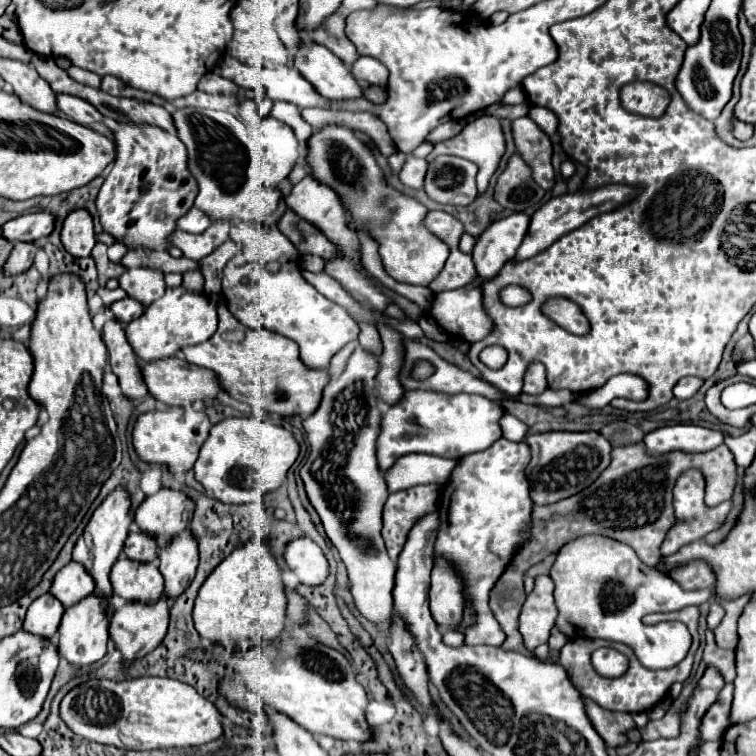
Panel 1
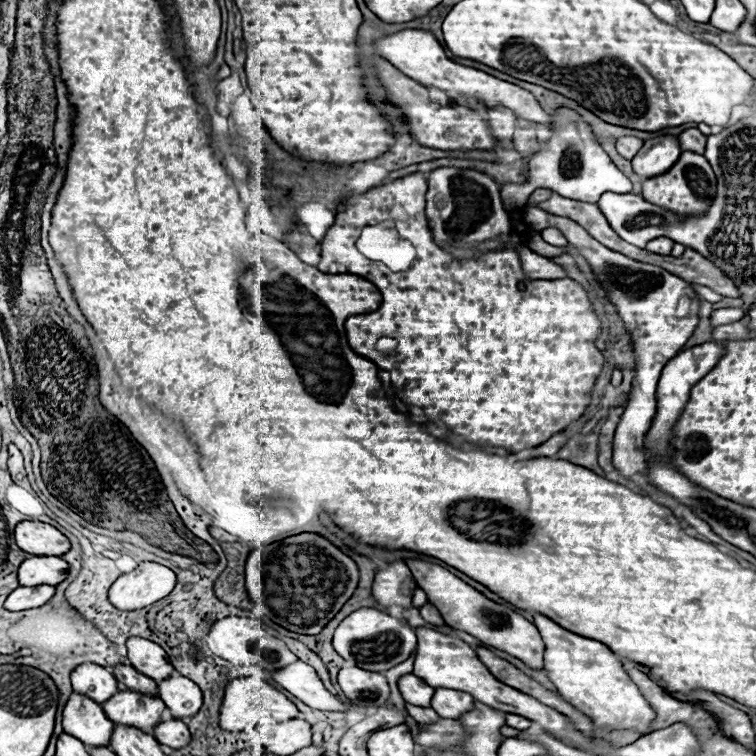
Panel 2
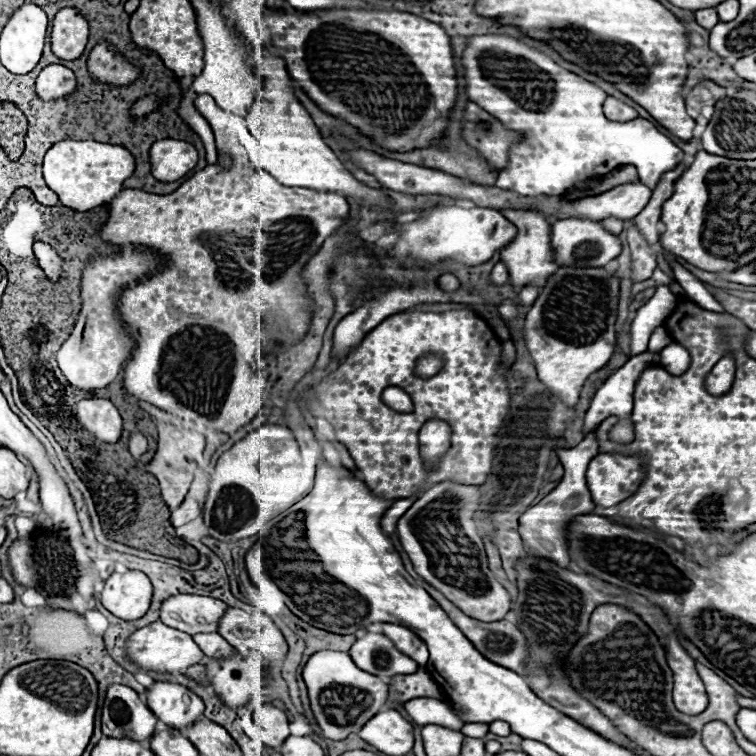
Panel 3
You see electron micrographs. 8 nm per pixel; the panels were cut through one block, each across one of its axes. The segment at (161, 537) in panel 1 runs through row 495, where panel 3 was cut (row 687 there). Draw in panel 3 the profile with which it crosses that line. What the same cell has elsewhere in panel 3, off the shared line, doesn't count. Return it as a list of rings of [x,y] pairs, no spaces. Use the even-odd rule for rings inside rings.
[[[156,682],[154,688],[148,690],[150,710],[166,726],[172,726],[176,730],[184,730],[186,726],[196,722],[204,712],[204,710],[190,710],[194,700],[198,700],[194,692],[172,682]]]

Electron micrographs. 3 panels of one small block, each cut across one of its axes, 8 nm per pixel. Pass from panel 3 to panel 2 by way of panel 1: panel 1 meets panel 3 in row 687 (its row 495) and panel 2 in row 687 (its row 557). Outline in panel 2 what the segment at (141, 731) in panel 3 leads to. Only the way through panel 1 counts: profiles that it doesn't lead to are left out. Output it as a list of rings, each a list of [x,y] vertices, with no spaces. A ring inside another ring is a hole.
[[[80,664],[72,672],[72,688],[78,694],[92,698],[98,704],[108,702],[114,694],[118,694],[116,678],[98,664]]]

